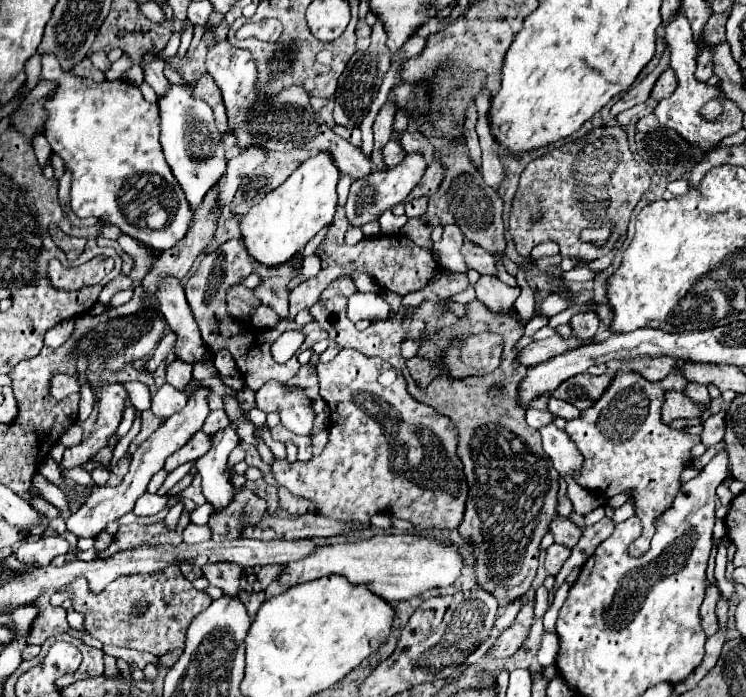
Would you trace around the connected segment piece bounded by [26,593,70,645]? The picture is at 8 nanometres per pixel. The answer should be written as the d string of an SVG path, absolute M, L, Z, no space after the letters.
M42 593L42 597L36 597L34 601L30 601L30 605L34 605L38 609L38 617L34 619L34 625L30 627L30 635L26 637L28 645L34 643L44 643L48 637L58 635L58 633L66 633L68 621L66 621L66 609L62 607L52 607L50 597L46 593Z

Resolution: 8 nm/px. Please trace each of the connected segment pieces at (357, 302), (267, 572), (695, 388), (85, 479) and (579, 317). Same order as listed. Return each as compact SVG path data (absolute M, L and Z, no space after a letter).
M356 291L354 295L348 297L348 305L346 305L346 315L352 323L356 323L360 319L370 321L370 317L378 317L380 321L386 321L388 311L390 311L388 303L378 293Z
M264 565L258 571L258 581L260 581L260 589L266 591L266 587L274 581L274 577L280 573L280 565Z
M688 383L686 389L682 391L690 401L694 403L704 403L706 409L710 407L710 395L708 395L708 389L704 385L698 385L698 383Z
M81 466L75 467L69 470L62 469L61 474L64 476L65 479L73 482L74 484L78 484L81 486L96 486L96 483L93 481L91 472L86 471Z
M584 311L584 313L576 313L570 319L570 325L574 329L574 335L580 339L590 339L596 335L600 319L594 311Z

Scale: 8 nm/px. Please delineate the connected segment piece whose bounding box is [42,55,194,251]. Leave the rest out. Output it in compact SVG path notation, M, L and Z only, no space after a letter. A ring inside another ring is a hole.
M54 55L42 57L42 77L52 77L58 83L58 93L48 99L46 111L46 139L52 147L53 154L58 155L66 163L66 169L72 173L72 211L78 217L98 217L106 225L116 225L124 235L158 249L166 251L174 247L188 231L190 221L194 219L194 211L186 201L182 187L166 165L160 141L158 141L158 107L148 103L140 89L128 81L102 81L96 83L92 79L82 79L70 73L64 73ZM162 211L166 215L164 227L154 229L148 225L148 217Z

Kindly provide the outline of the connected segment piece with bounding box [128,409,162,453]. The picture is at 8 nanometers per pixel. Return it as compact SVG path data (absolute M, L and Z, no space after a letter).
M150 409L142 411L142 429L140 429L140 433L132 439L132 443L130 443L130 447L128 447L128 453L134 453L139 445L158 429L160 423L162 423L162 419L156 417Z

